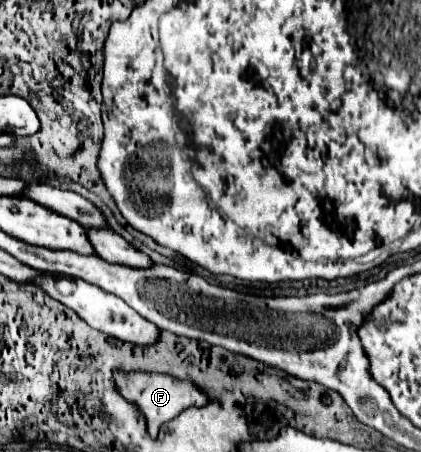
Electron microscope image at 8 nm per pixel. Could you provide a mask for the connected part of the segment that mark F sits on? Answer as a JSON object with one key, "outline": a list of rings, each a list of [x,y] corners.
{"outline":[[[114,372],[116,376],[116,386],[120,390],[120,394],[124,398],[128,398],[130,402],[138,404],[142,414],[146,416],[148,420],[148,432],[150,436],[156,436],[158,434],[158,428],[176,418],[184,408],[190,408],[190,406],[204,406],[208,402],[206,394],[194,386],[192,382],[188,380],[176,380],[168,374],[144,374],[144,372],[128,372],[128,374],[122,374],[122,372]]]}

